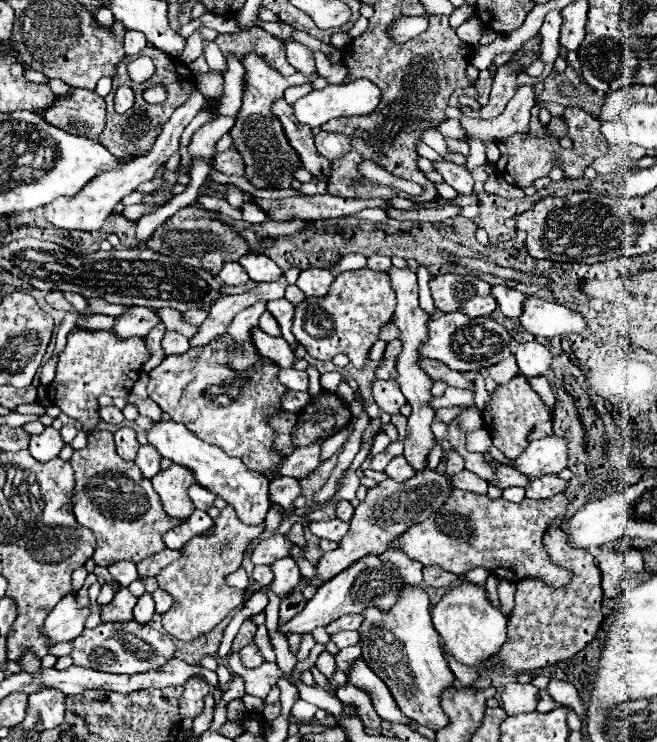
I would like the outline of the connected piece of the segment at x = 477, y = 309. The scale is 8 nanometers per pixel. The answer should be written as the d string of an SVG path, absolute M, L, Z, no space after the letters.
M442 274L430 280L430 292L440 312L464 312L470 318L490 316L496 300L490 296L490 284L478 276Z

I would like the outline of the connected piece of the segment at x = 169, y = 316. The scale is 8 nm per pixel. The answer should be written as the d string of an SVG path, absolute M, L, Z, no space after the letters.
M172 308L158 310L158 314L160 314L162 322L166 324L166 330L174 330L174 332L178 332L178 334L186 336L186 338L192 338L192 334L198 330L196 326L192 326L192 324L184 322L184 316Z

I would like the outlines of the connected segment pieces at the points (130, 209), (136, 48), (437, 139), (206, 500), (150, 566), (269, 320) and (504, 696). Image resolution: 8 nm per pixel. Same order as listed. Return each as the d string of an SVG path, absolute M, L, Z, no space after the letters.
M138 203L132 206L125 207L122 211L122 215L132 221L138 221L143 215L150 212L142 203Z
M128 30L124 34L124 52L126 52L126 56L136 58L140 54L140 50L144 50L144 48L146 48L144 34L140 34L136 30Z
M426 128L422 132L422 138L420 138L424 144L428 144L430 148L434 148L442 158L448 156L448 150L446 150L446 144L444 144L444 138L442 134L438 132L438 128Z
M192 484L192 486L188 488L188 498L192 500L192 504L194 504L198 510L208 510L208 508L212 506L212 502L214 502L216 496L214 496L212 492L204 490L202 486Z
M162 550L160 554L156 556L150 556L150 558L144 558L136 564L138 568L138 576L140 578L148 578L148 576L156 576L164 566L168 566L170 562L174 562L176 558L180 558L182 552L174 552L174 550Z
M264 312L258 320L258 328L270 336L280 336L280 326L276 326L276 320L272 318L272 314Z
M508 684L501 694L502 708L508 716L528 713L536 710L538 688L532 684Z

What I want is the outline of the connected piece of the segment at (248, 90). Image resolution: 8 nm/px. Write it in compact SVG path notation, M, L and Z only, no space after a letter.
M250 52L248 56L244 56L242 58L242 66L244 66L244 102L242 102L242 110L240 110L240 114L236 116L236 126L230 130L230 136L234 138L234 148L236 150L240 150L240 154L242 154L242 158L244 158L244 168L246 168L246 178L256 186L256 188L290 188L290 180L294 178L292 174L294 174L294 170L296 168L300 168L300 160L294 156L294 150L292 150L292 146L288 146L288 140L284 138L284 130L282 130L282 126L280 126L280 122L276 122L276 118L272 118L272 112L270 112L270 106L272 106L272 98L282 98L284 96L284 90L288 88L288 86L292 86L292 84L306 84L308 80L312 80L312 78L308 78L308 76L304 76L302 72L296 72L296 74L292 74L292 76L288 76L288 78L284 78L282 74L278 74L272 66L268 66L258 54L254 54L254 52Z

